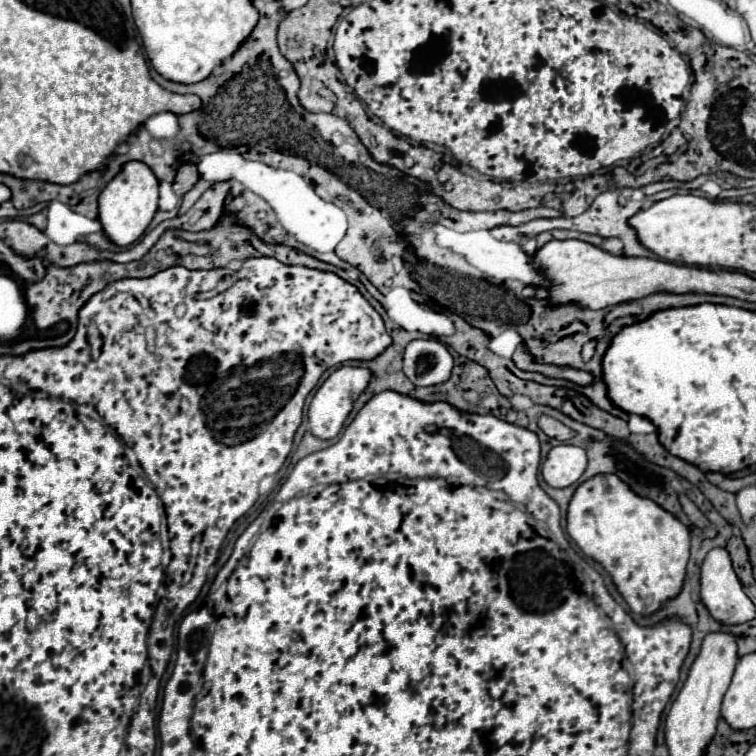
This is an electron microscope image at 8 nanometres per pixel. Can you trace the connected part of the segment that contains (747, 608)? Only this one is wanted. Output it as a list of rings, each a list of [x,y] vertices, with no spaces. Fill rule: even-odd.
[[[713,548],[701,564],[701,600],[707,606],[707,610],[711,612],[711,616],[725,624],[741,624],[741,622],[755,618],[755,606],[753,606],[751,598],[745,594],[735,570],[733,570],[731,556],[725,548]]]

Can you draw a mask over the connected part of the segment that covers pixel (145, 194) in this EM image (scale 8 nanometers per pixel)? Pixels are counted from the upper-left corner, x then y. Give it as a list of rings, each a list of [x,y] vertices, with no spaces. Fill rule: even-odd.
[[[139,160],[123,164],[119,174],[103,188],[99,196],[99,220],[105,234],[117,246],[133,244],[153,220],[157,212],[157,200],[159,200],[159,180],[153,174],[153,170]]]

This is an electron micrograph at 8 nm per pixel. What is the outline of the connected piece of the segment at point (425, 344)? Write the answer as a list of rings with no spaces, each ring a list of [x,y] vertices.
[[[411,340],[403,356],[403,372],[417,386],[433,386],[451,376],[453,356],[439,340]]]

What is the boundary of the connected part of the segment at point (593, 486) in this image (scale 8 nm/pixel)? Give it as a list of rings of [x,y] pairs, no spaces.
[[[597,474],[577,486],[567,508],[567,532],[589,558],[599,562],[611,574],[617,590],[635,614],[651,614],[661,602],[679,594],[689,560],[689,528],[657,502],[637,496],[619,476]]]

